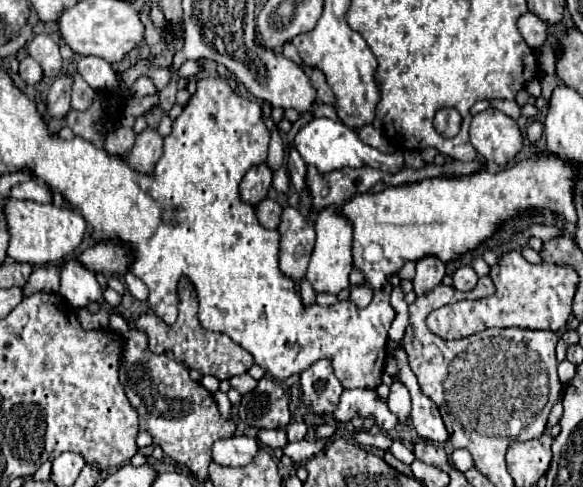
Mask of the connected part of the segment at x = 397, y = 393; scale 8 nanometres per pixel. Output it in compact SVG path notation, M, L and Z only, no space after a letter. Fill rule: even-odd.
M393 375L393 383L389 385L391 393L387 397L389 409L393 411L393 415L397 415L399 425L405 425L405 421L409 419L409 411L411 411L411 399L409 399L409 391L407 387L399 381L397 375Z

